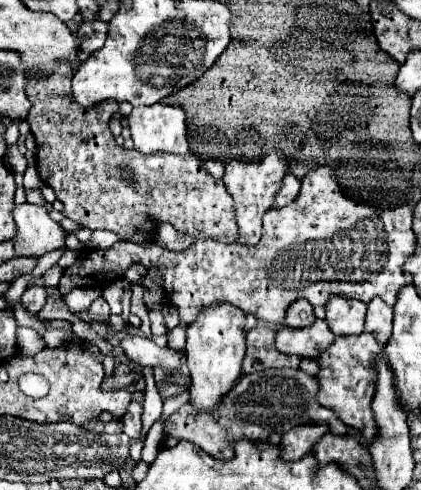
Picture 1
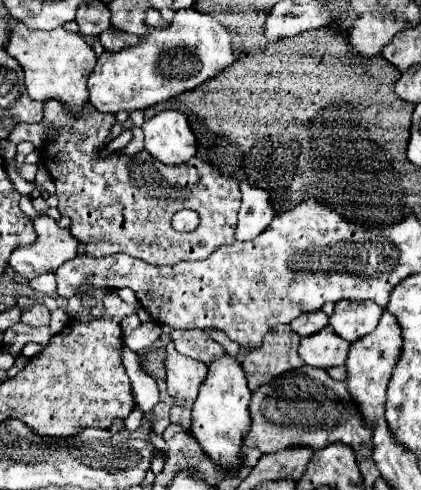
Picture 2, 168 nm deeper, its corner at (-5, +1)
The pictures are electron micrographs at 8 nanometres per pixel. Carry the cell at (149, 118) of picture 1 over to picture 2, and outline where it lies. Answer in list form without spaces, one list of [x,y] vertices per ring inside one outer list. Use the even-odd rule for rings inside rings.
[[[162,110],[156,116],[148,118],[142,124],[144,132],[144,148],[152,154],[152,158],[164,162],[164,164],[178,164],[184,160],[190,160],[196,154],[196,136],[190,130],[188,116],[180,110]]]

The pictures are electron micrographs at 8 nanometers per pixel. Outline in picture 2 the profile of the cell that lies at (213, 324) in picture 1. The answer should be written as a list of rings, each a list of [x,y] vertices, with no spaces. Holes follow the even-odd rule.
[[[224,354],[208,364],[208,374],[200,386],[198,398],[192,406],[192,434],[200,442],[202,450],[226,470],[236,470],[240,466],[240,440],[248,430],[248,400],[250,388],[246,384],[246,374],[236,356]]]

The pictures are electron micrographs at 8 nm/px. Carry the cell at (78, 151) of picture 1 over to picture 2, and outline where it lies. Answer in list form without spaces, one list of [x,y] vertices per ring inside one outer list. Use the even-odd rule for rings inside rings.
[[[60,100],[44,102],[44,118],[48,124],[48,138],[40,148],[42,164],[48,170],[50,178],[56,184],[58,210],[62,216],[72,220],[70,234],[86,244],[86,252],[92,256],[108,256],[116,252],[130,254],[134,258],[142,258],[150,264],[176,264],[180,260],[204,260],[216,248],[234,242],[236,218],[240,208],[240,188],[238,180],[232,176],[224,176],[206,164],[200,158],[190,158],[184,164],[168,166],[158,160],[152,160],[150,154],[126,156],[120,152],[104,154],[112,126],[116,124],[114,114],[100,114],[92,104],[84,104],[80,116],[70,114],[70,106]],[[178,210],[194,210],[200,216],[200,224],[192,232],[176,232],[170,226],[172,216]]]

